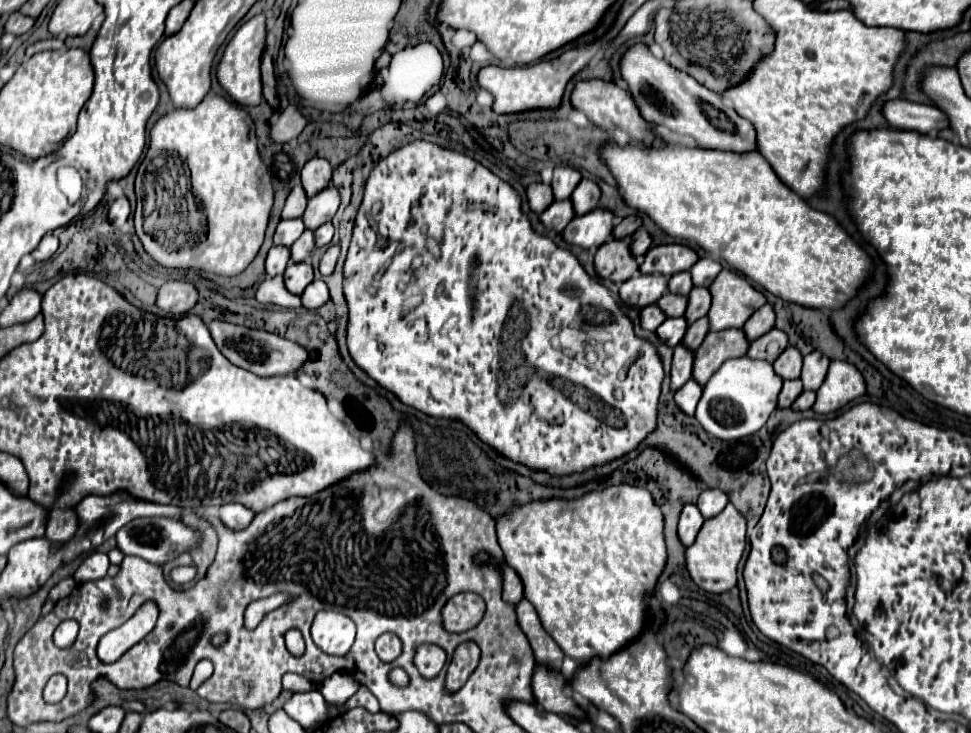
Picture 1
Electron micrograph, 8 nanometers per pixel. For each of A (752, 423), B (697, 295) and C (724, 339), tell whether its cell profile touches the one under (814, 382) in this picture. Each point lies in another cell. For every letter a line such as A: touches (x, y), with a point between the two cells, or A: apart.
A: apart
B: apart
C: apart

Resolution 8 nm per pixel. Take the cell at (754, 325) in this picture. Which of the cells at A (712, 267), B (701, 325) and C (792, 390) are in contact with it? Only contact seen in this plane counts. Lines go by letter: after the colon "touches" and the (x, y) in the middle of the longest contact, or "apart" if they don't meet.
A: apart
B: apart
C: apart

